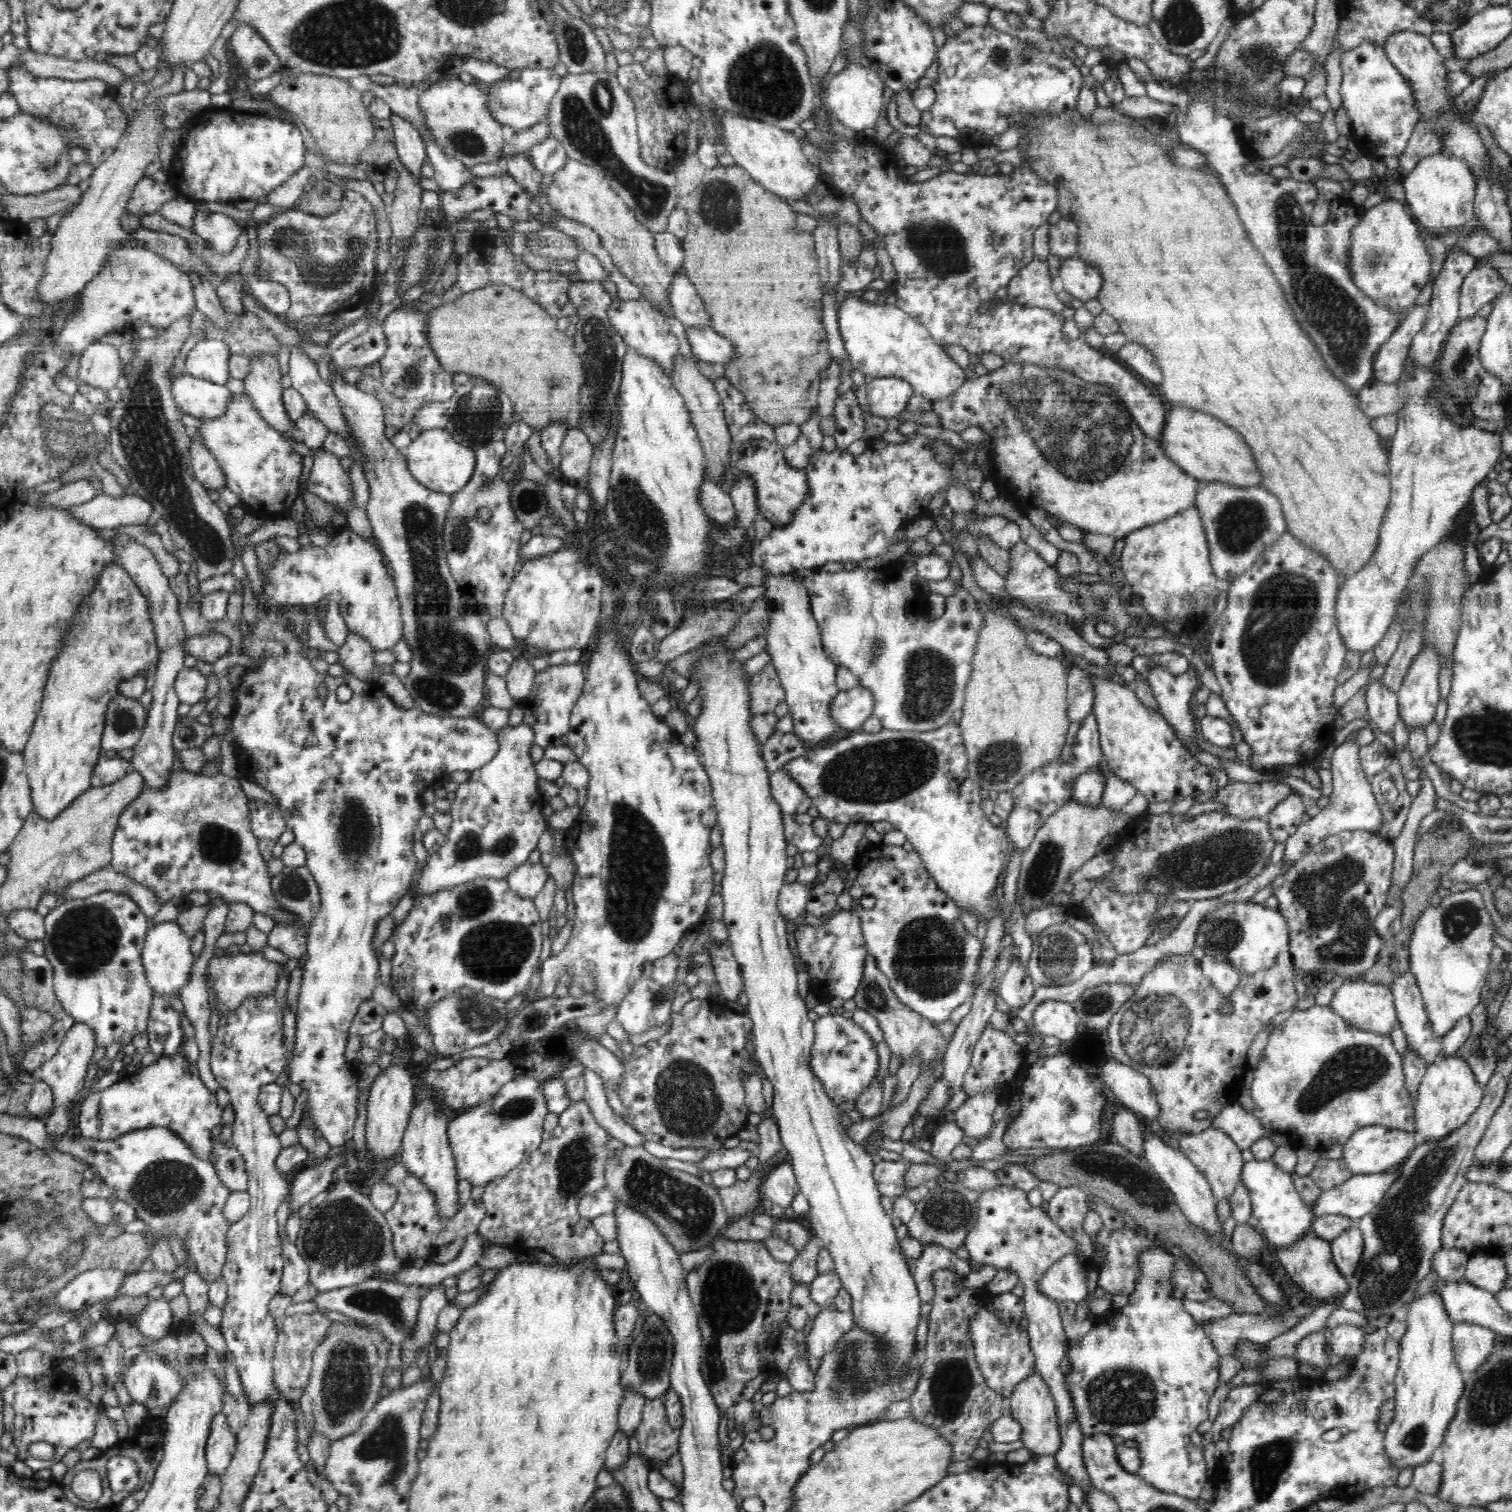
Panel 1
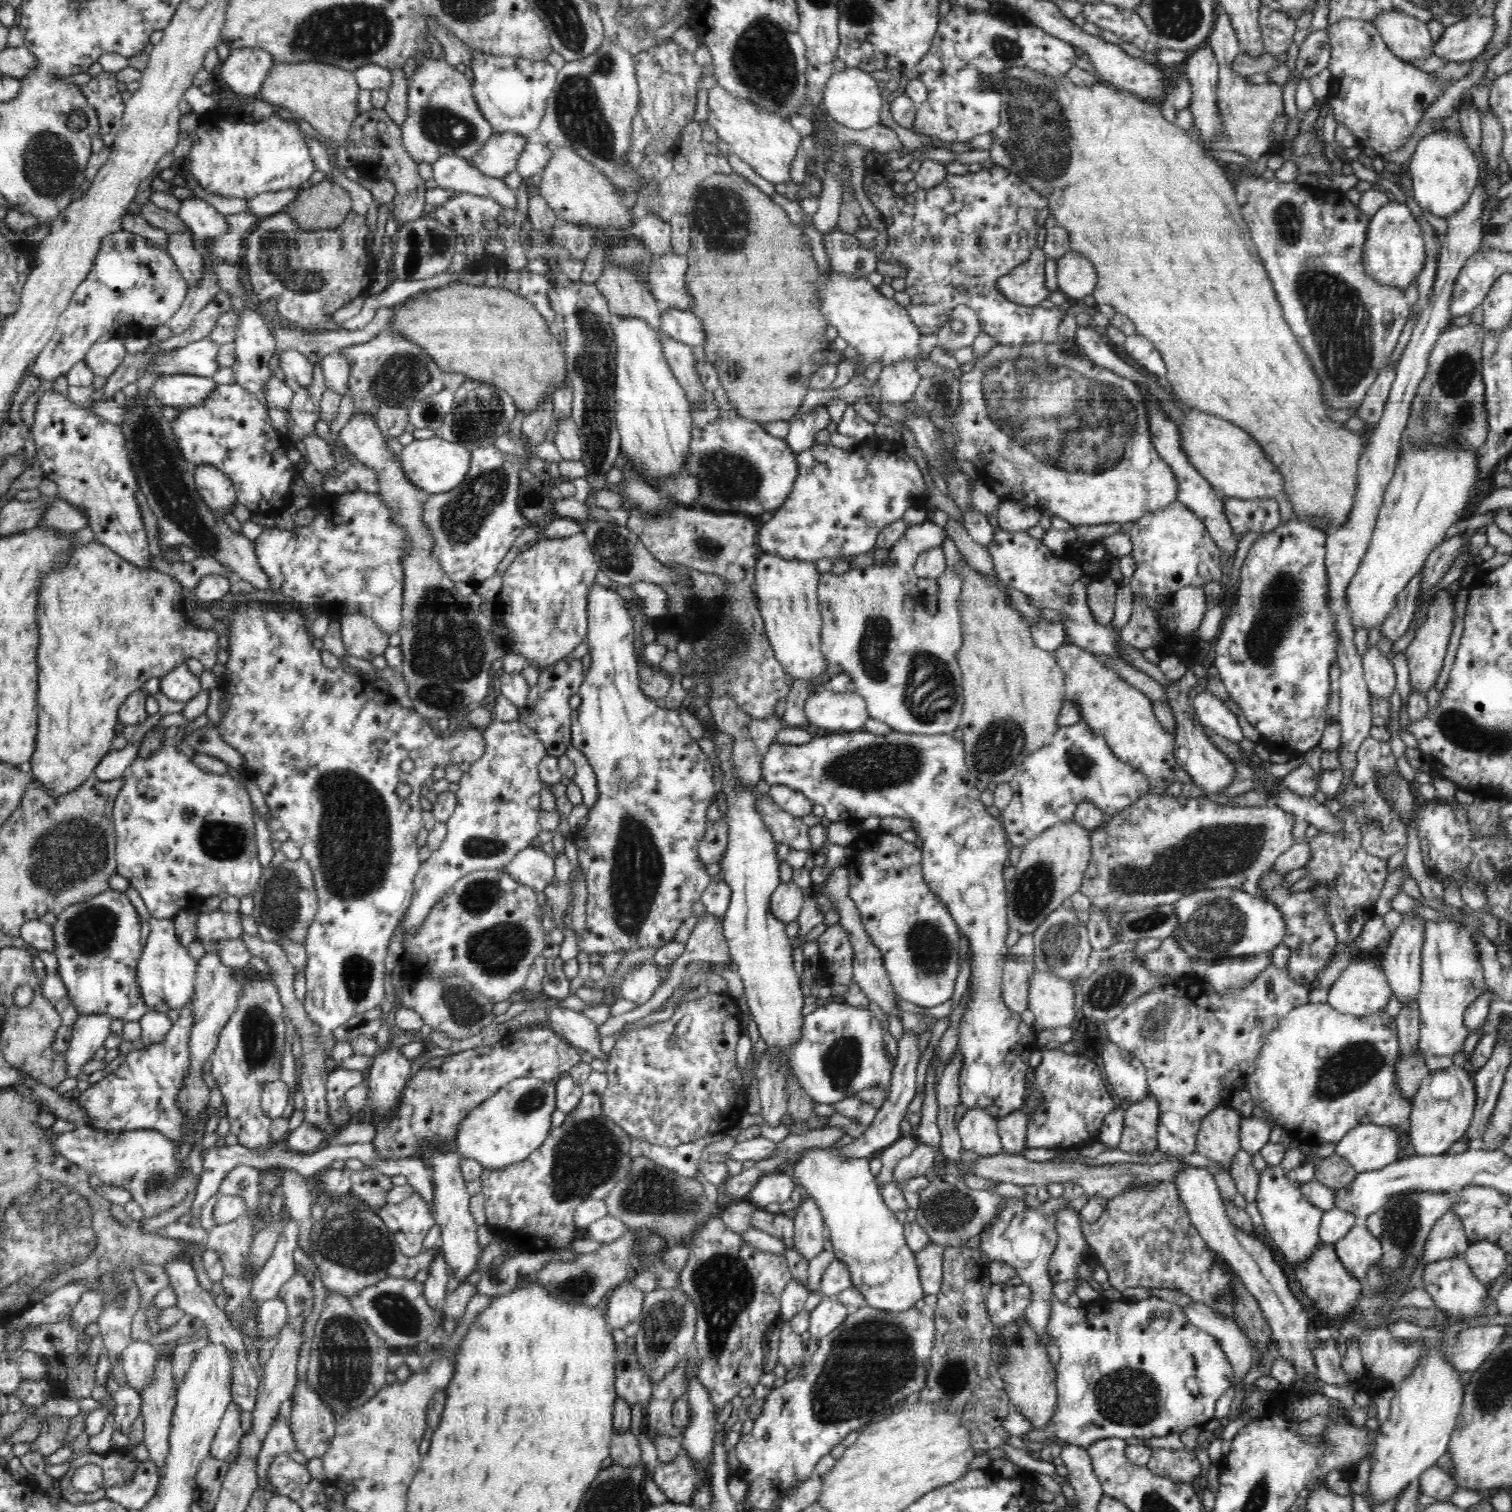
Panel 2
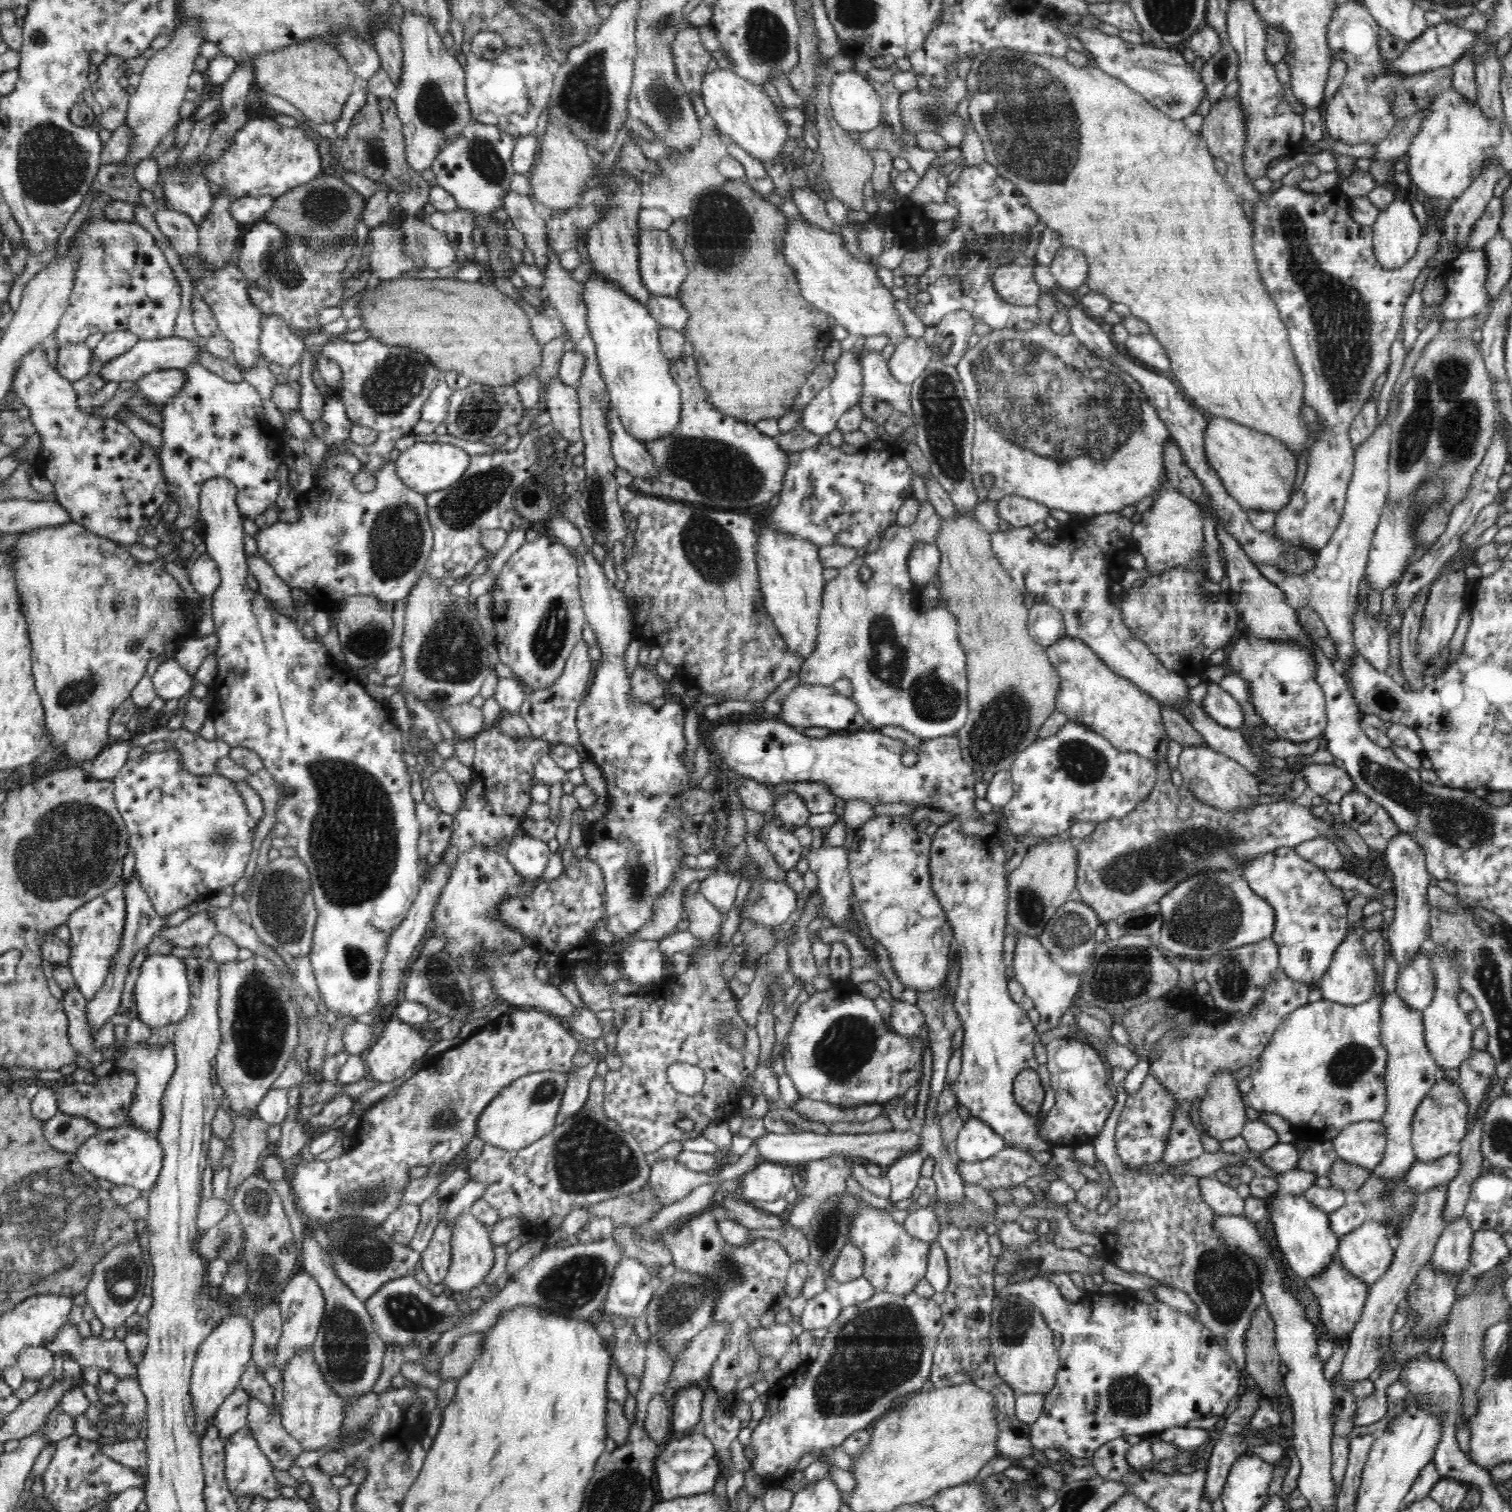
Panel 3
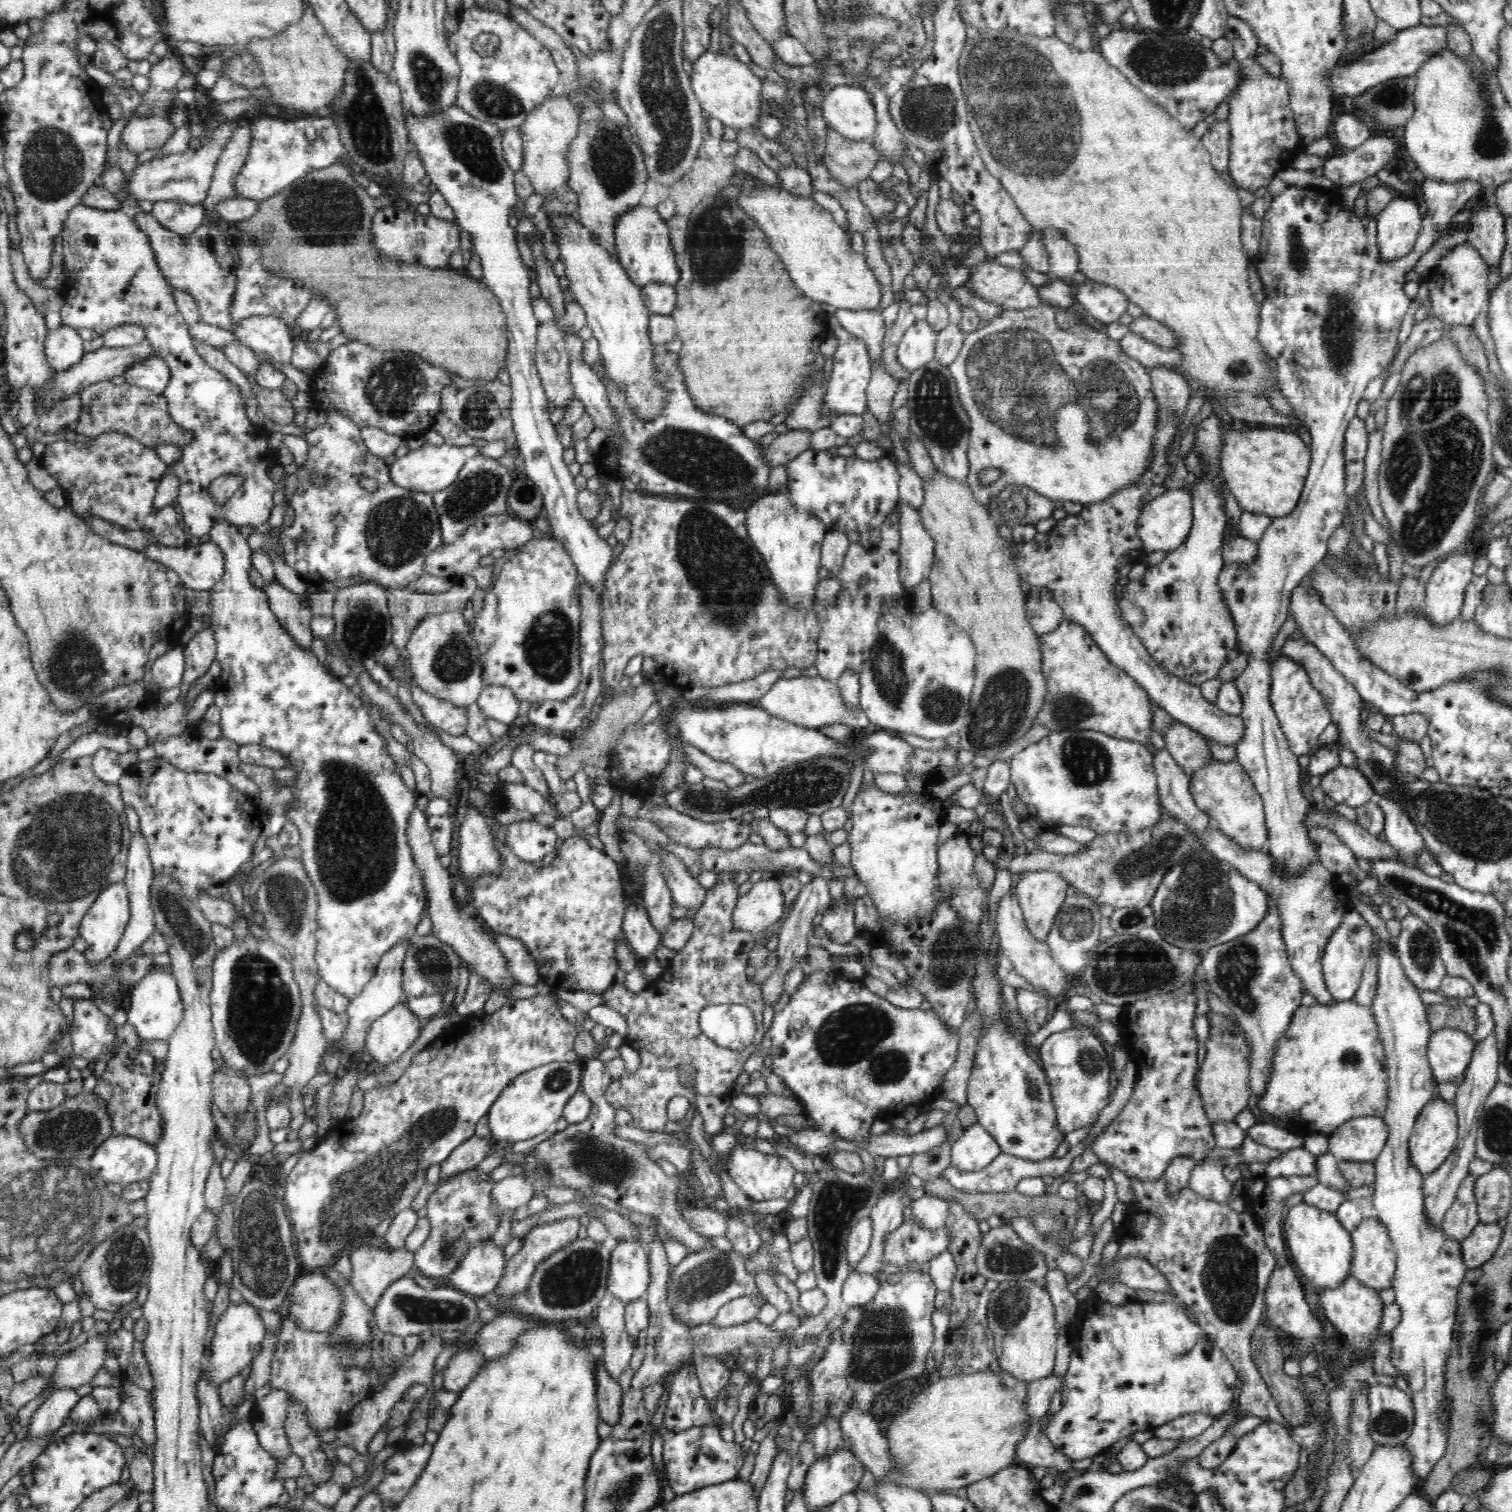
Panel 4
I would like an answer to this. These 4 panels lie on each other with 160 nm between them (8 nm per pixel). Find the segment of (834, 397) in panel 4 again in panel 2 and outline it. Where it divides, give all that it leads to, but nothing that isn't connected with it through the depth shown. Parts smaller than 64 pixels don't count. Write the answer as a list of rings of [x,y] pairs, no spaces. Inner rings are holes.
[[[818,405],[810,412],[804,413],[794,420],[789,428],[785,441],[790,450],[796,455],[814,446],[814,438],[828,423],[831,422],[826,405]]]

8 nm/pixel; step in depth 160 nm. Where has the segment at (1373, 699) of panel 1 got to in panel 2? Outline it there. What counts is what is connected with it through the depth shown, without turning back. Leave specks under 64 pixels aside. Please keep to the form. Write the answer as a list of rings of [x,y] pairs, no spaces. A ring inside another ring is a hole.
[[[1369,646],[1362,659],[1369,696],[1389,700],[1394,690],[1397,690],[1397,679],[1392,661],[1387,655],[1382,655],[1377,646]]]

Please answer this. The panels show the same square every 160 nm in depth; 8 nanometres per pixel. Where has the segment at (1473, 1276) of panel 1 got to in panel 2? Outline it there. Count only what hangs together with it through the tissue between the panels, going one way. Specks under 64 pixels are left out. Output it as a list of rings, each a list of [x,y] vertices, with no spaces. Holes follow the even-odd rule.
[[[1480,1240],[1469,1244],[1464,1259],[1474,1276],[1484,1285],[1491,1286],[1492,1282],[1501,1280],[1505,1274],[1508,1266],[1506,1253],[1497,1244]]]

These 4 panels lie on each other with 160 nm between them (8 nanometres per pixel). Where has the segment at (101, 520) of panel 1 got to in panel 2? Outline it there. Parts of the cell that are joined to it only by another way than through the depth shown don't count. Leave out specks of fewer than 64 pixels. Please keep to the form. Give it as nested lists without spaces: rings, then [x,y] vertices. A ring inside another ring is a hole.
[[[64,499],[54,500],[50,508],[42,514],[38,527],[50,527],[65,533],[72,533],[88,528],[88,515]]]

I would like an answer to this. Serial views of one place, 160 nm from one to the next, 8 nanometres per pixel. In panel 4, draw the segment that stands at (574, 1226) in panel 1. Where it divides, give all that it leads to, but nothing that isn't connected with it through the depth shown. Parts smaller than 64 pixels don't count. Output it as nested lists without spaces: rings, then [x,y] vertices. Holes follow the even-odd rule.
[[[590,1057],[583,1061],[583,1065],[581,1091],[592,1103],[592,1108],[590,1109],[588,1116],[582,1122],[568,1125],[562,1132],[556,1131],[552,1138],[548,1138],[539,1144],[534,1145],[534,1147],[530,1148],[528,1152],[522,1153],[522,1156],[524,1156],[524,1162],[526,1163],[526,1170],[522,1168],[518,1162],[512,1160],[512,1162],[510,1162],[511,1176],[522,1177],[522,1179],[529,1180],[529,1175],[532,1174],[534,1182],[531,1184],[534,1188],[534,1195],[536,1197],[545,1197],[543,1188],[546,1186],[560,1189],[580,1189],[580,1192],[584,1192],[586,1195],[594,1193],[594,1195],[605,1196],[606,1198],[622,1205],[622,1207],[629,1208],[640,1214],[652,1215],[657,1223],[664,1227],[670,1241],[676,1241],[683,1246],[686,1246],[688,1255],[702,1252],[702,1250],[707,1250],[708,1248],[713,1248],[710,1243],[710,1238],[693,1230],[680,1213],[681,1208],[676,1201],[678,1184],[680,1184],[678,1176],[667,1176],[658,1163],[649,1158],[645,1145],[618,1137],[616,1136],[616,1133],[614,1133],[617,1126],[614,1121],[614,1112],[616,1112],[616,1109],[606,1100],[605,1097],[606,1089],[611,1083],[611,1073],[606,1070],[605,1063],[598,1058]],[[541,1165],[544,1165],[546,1171],[550,1173],[548,1176],[543,1176],[543,1174],[539,1172],[539,1167]]]

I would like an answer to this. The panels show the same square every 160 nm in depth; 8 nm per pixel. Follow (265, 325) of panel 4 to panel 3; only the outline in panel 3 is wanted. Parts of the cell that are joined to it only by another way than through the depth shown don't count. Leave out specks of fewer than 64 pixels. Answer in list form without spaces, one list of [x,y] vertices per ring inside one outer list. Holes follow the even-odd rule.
[[[280,315],[264,317],[261,328],[260,352],[266,363],[274,362],[286,369],[300,364],[305,344],[296,334],[290,332]]]

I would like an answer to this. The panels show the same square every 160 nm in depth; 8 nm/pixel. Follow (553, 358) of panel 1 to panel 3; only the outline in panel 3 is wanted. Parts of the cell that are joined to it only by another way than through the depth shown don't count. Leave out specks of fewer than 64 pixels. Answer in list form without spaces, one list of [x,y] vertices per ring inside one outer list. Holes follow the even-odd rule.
[[[400,276],[394,280],[384,280],[382,282],[376,282],[377,288],[373,291],[362,291],[364,302],[361,304],[361,314],[358,319],[362,323],[362,327],[369,333],[370,338],[376,338],[383,344],[388,346],[409,347],[412,350],[416,350],[425,354],[432,364],[439,368],[441,371],[456,371],[460,374],[467,376],[472,383],[489,384],[490,386],[504,386],[506,384],[513,386],[514,382],[518,382],[523,376],[528,374],[538,373],[542,362],[542,350],[543,346],[538,343],[538,340],[532,333],[530,319],[526,314],[526,311],[520,307],[516,302],[516,299],[510,298],[507,294],[504,294],[497,286],[492,285],[490,282],[483,284],[480,281],[460,281],[457,279],[440,278],[436,280],[427,279],[415,279],[410,276]],[[432,314],[432,324],[416,324],[416,318],[422,318],[422,316],[430,316]]]

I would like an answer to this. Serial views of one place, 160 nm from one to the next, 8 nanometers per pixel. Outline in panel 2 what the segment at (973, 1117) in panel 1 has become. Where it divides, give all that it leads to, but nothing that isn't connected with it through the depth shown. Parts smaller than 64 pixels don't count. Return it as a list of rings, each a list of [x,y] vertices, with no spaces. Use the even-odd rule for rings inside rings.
[[[968,1109],[958,1123],[962,1147],[981,1156],[996,1156],[1002,1150],[998,1120],[984,1109]]]

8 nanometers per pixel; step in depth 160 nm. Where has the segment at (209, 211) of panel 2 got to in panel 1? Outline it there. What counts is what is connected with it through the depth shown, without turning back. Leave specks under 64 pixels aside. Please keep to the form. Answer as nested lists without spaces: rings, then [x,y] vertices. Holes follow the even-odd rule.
[[[197,210],[194,218],[197,236],[221,254],[229,254],[236,247],[238,238],[245,232],[242,223],[225,216],[224,213]]]

